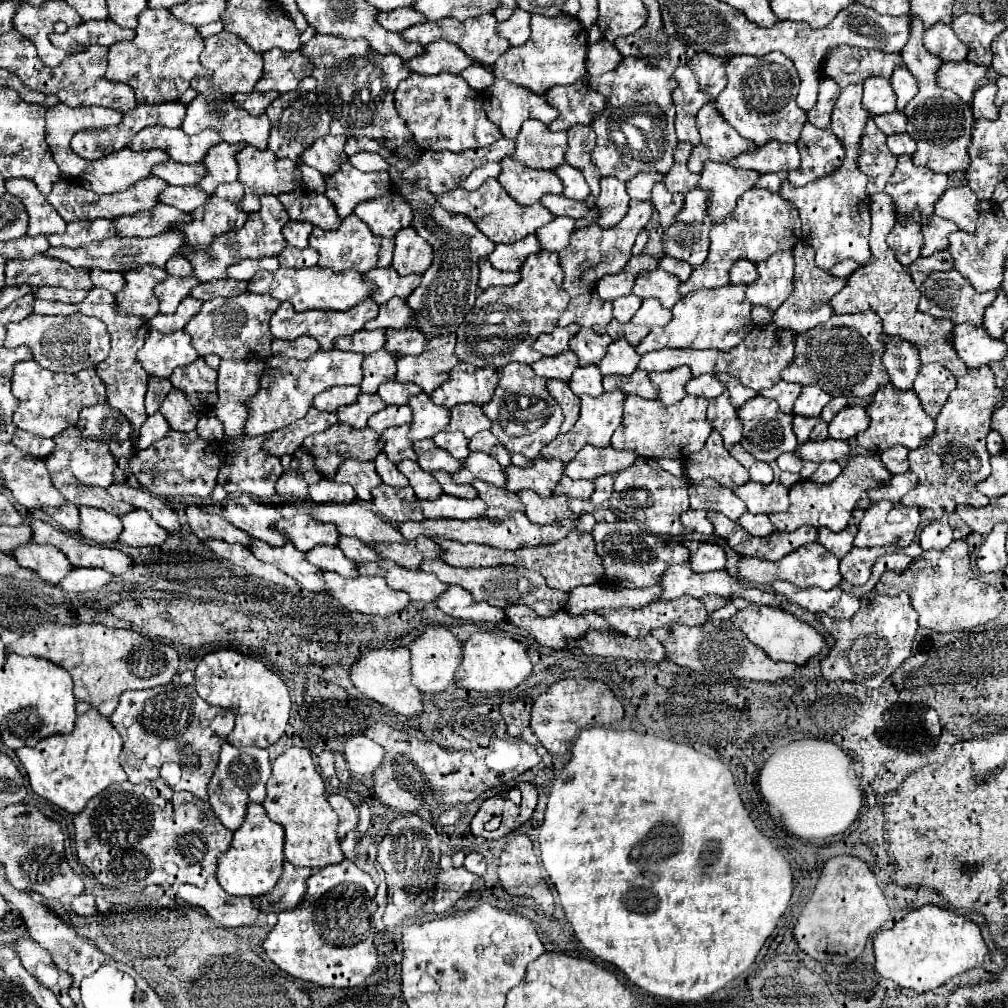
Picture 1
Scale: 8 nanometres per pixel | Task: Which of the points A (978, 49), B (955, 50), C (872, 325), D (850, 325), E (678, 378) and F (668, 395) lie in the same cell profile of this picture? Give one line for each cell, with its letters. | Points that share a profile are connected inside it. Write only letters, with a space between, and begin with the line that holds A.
A
B
C D
E F

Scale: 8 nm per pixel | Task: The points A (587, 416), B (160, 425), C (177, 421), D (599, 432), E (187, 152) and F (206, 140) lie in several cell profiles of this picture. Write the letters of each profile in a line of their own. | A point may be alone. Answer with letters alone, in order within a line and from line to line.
A D
B
C
E F

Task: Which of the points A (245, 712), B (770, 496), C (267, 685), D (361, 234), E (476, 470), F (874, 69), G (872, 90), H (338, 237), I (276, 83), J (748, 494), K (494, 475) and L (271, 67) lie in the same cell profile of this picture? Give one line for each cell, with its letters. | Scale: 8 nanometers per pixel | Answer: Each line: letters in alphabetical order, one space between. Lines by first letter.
A C
B J
D H
E K
F
G
I L

